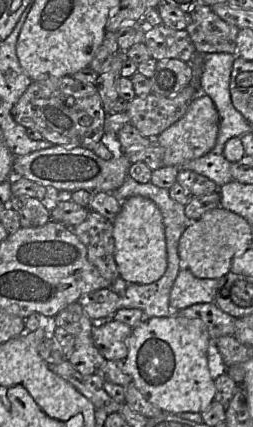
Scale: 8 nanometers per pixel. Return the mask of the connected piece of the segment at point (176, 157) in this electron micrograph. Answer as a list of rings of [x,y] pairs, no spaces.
[[[199,93],[186,113],[155,140],[164,149],[164,166],[180,166],[208,153],[215,145],[219,129],[219,114],[213,100]]]

